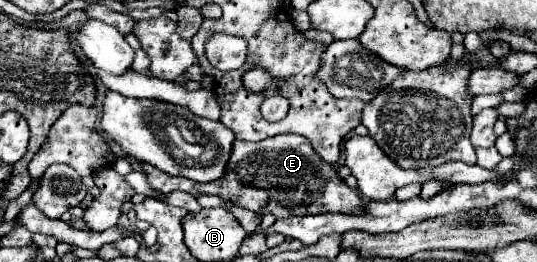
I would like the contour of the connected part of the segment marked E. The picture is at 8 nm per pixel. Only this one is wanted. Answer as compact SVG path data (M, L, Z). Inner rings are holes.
M276 135L264 141L234 141L232 155L228 159L228 171L224 177L212 183L196 183L184 177L172 177L150 163L140 163L150 187L172 193L186 191L190 195L218 195L234 205L250 209L258 215L274 215L276 219L294 215L316 215L316 213L348 213L362 215L364 203L354 189L350 189L336 173L336 169L324 163L312 149L308 139L300 135Z

